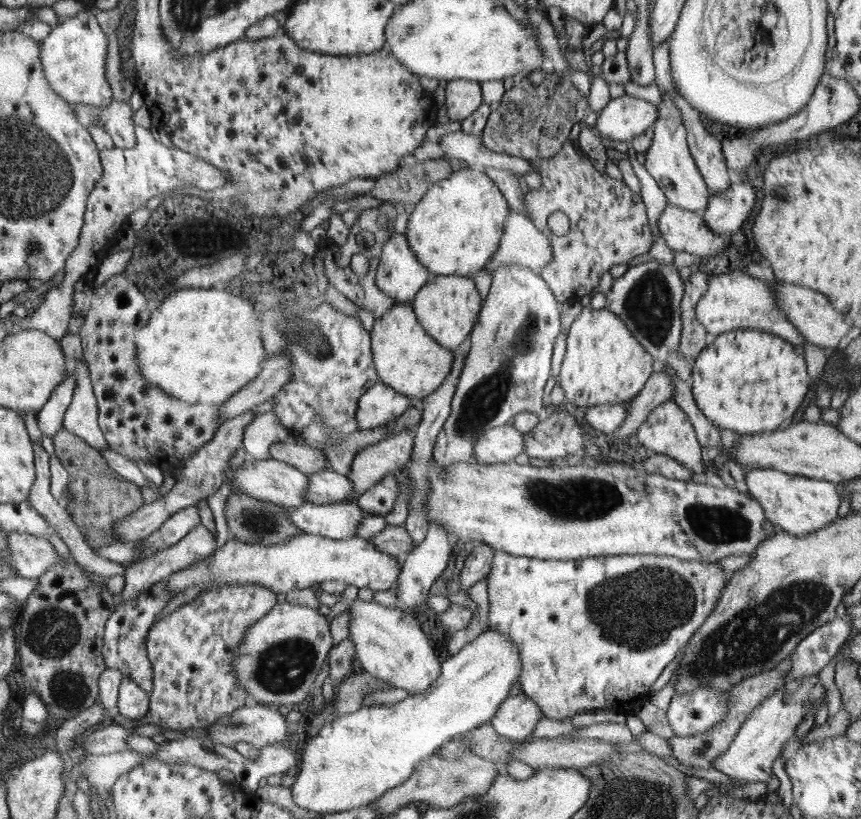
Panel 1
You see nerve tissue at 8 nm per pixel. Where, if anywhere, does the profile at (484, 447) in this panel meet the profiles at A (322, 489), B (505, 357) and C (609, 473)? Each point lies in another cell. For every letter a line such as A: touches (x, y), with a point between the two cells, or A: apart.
A: apart
B: touches (484, 433)
C: touches (494, 462)

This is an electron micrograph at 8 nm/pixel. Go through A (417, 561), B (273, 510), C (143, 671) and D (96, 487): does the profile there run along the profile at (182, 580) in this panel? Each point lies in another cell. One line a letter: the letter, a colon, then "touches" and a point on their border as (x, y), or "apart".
A: touches (396, 578)
B: touches (260, 543)
C: touches (166, 590)
D: apart

